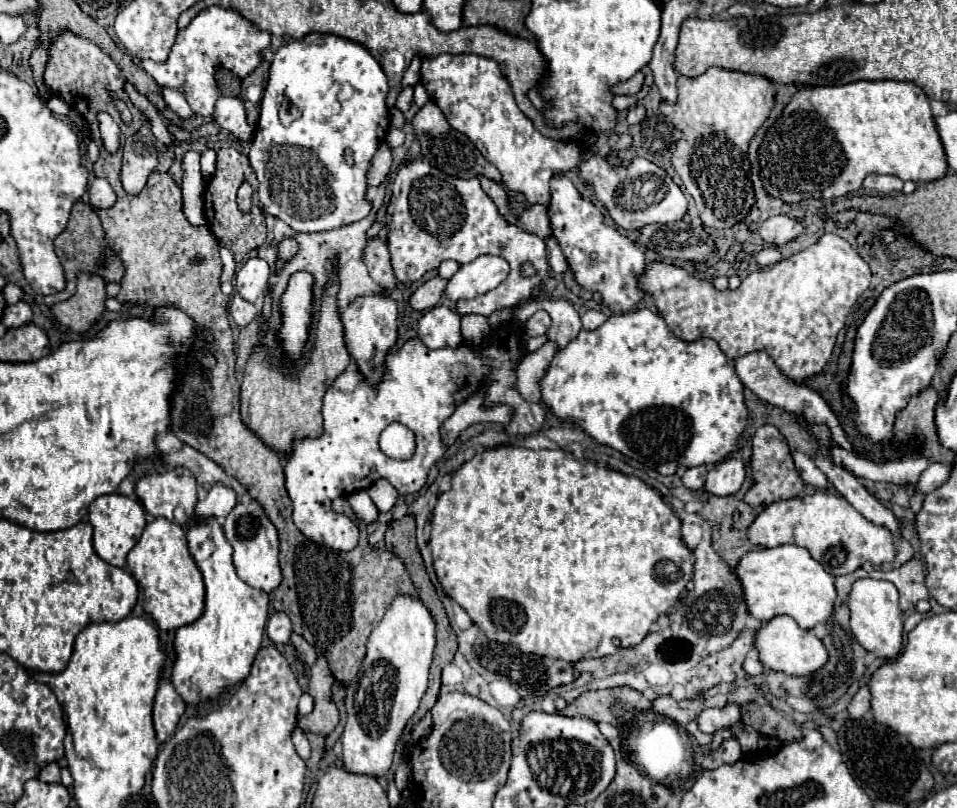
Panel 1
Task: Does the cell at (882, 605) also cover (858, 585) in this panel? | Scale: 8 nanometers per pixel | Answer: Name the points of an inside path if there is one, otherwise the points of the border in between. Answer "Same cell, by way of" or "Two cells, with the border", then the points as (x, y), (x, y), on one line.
Same cell, by way of (879, 600)

